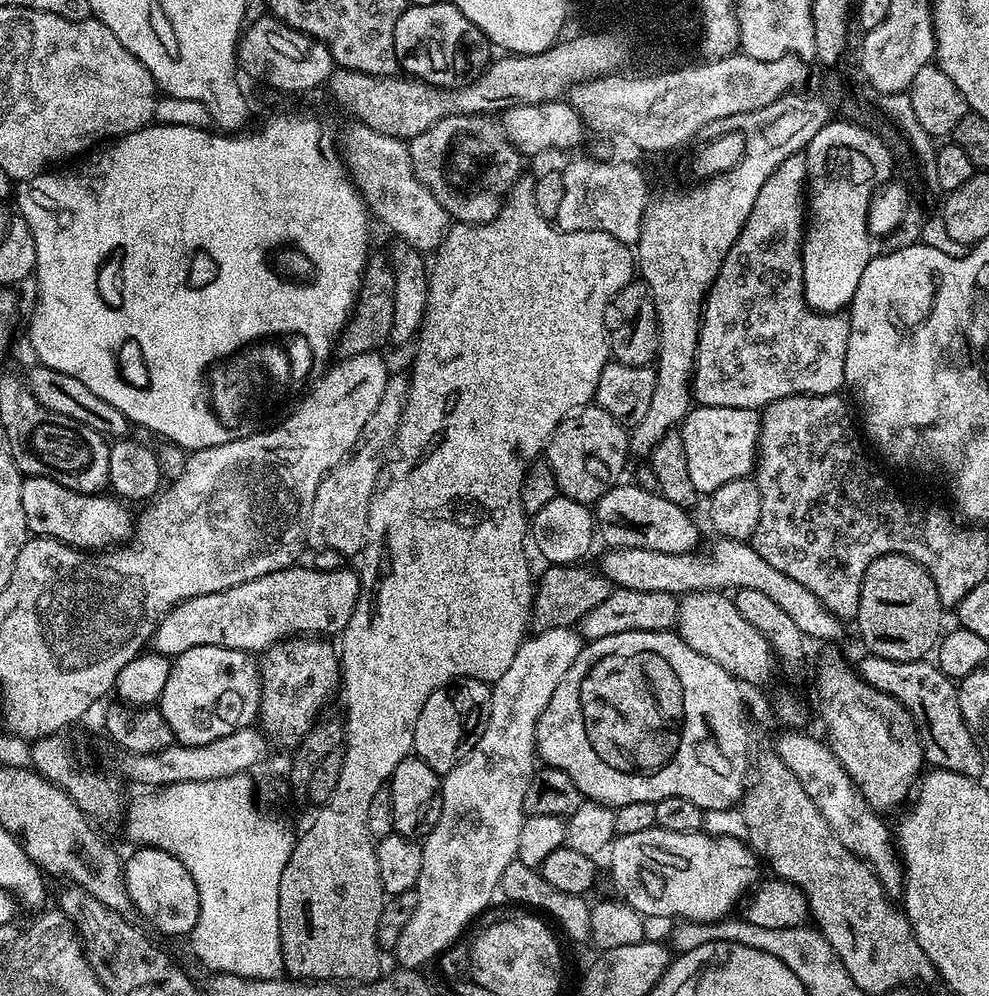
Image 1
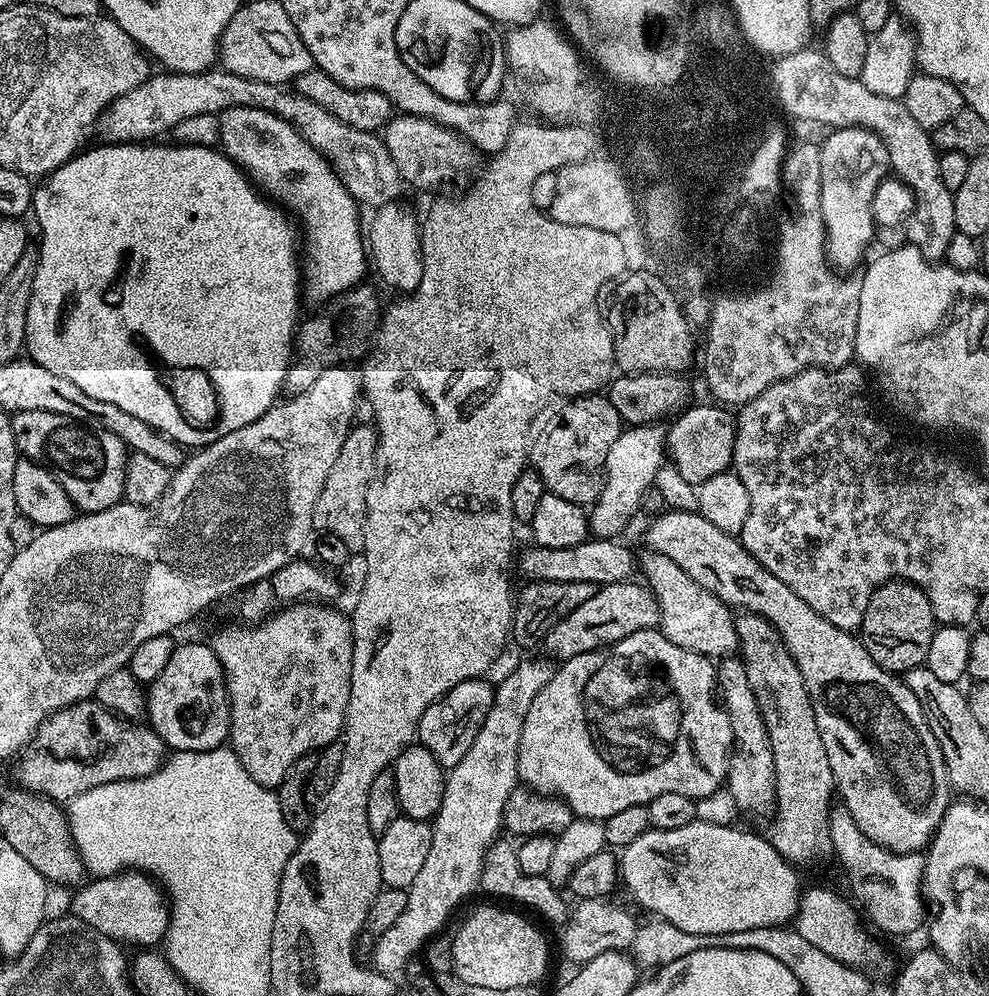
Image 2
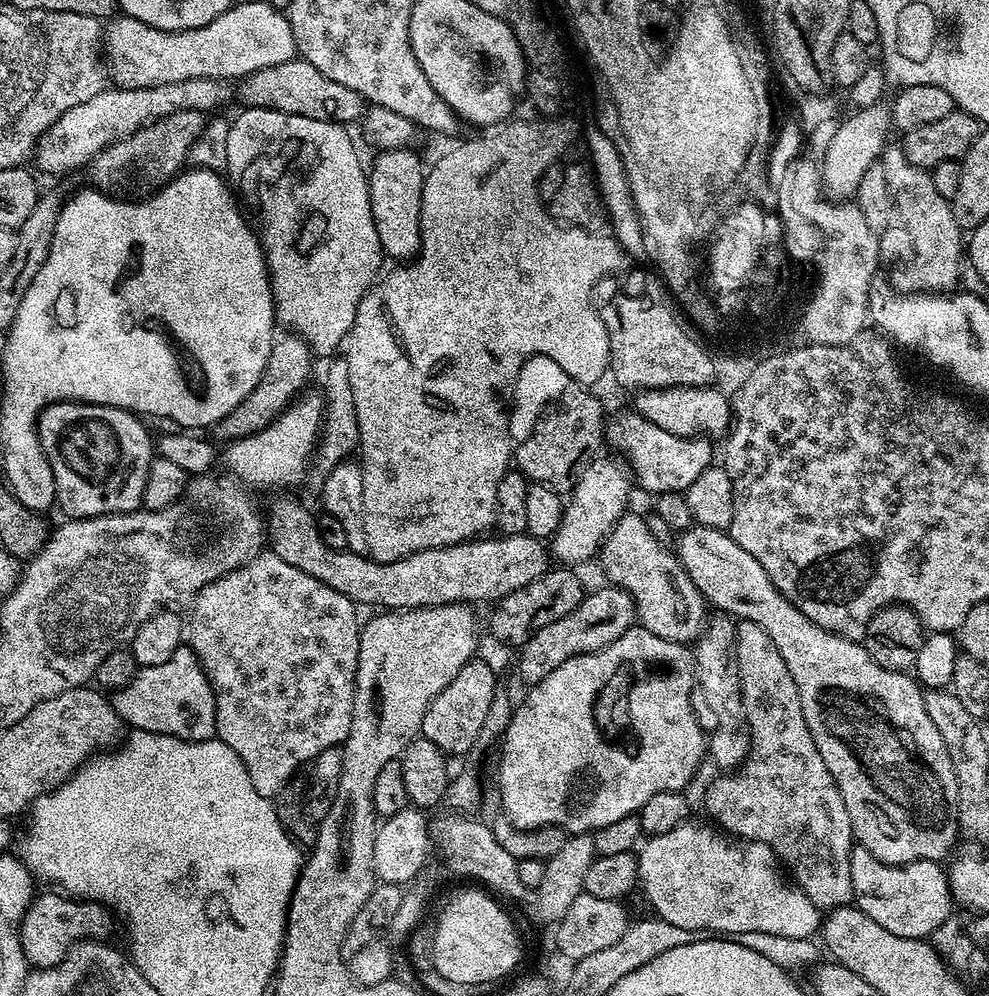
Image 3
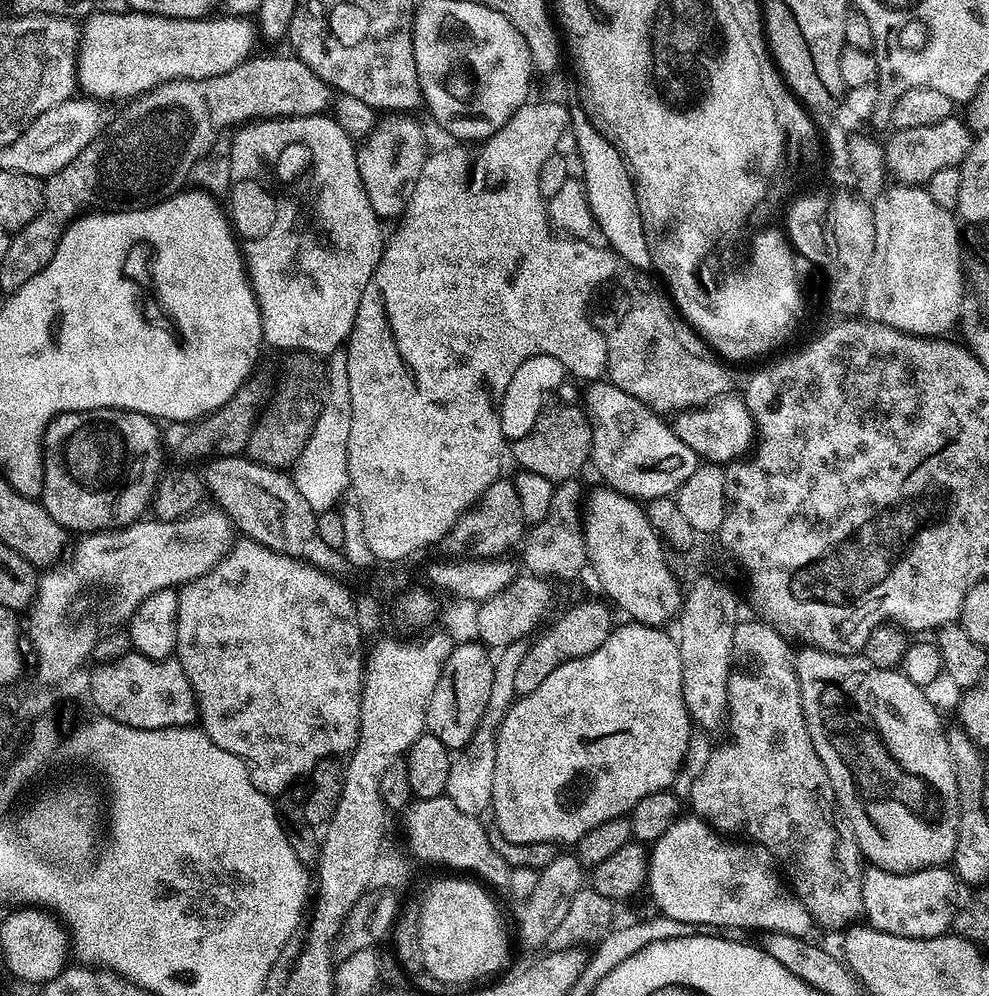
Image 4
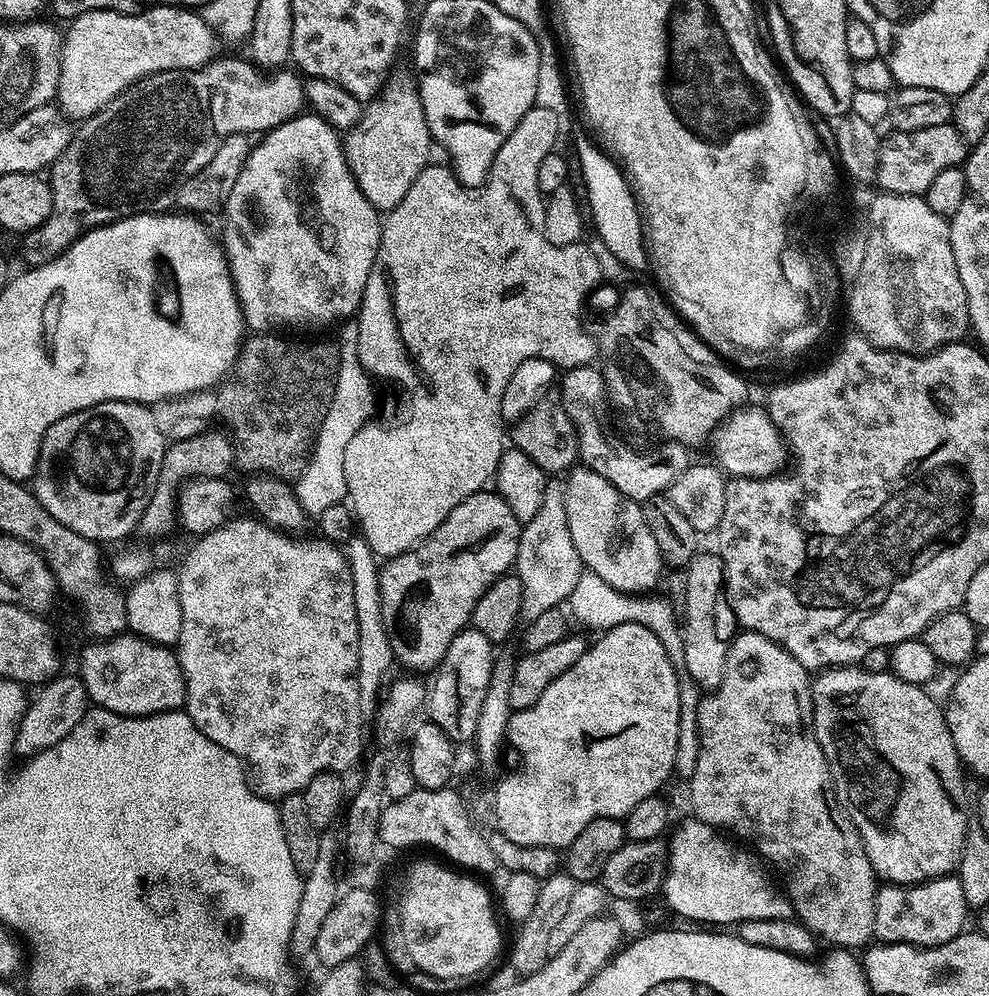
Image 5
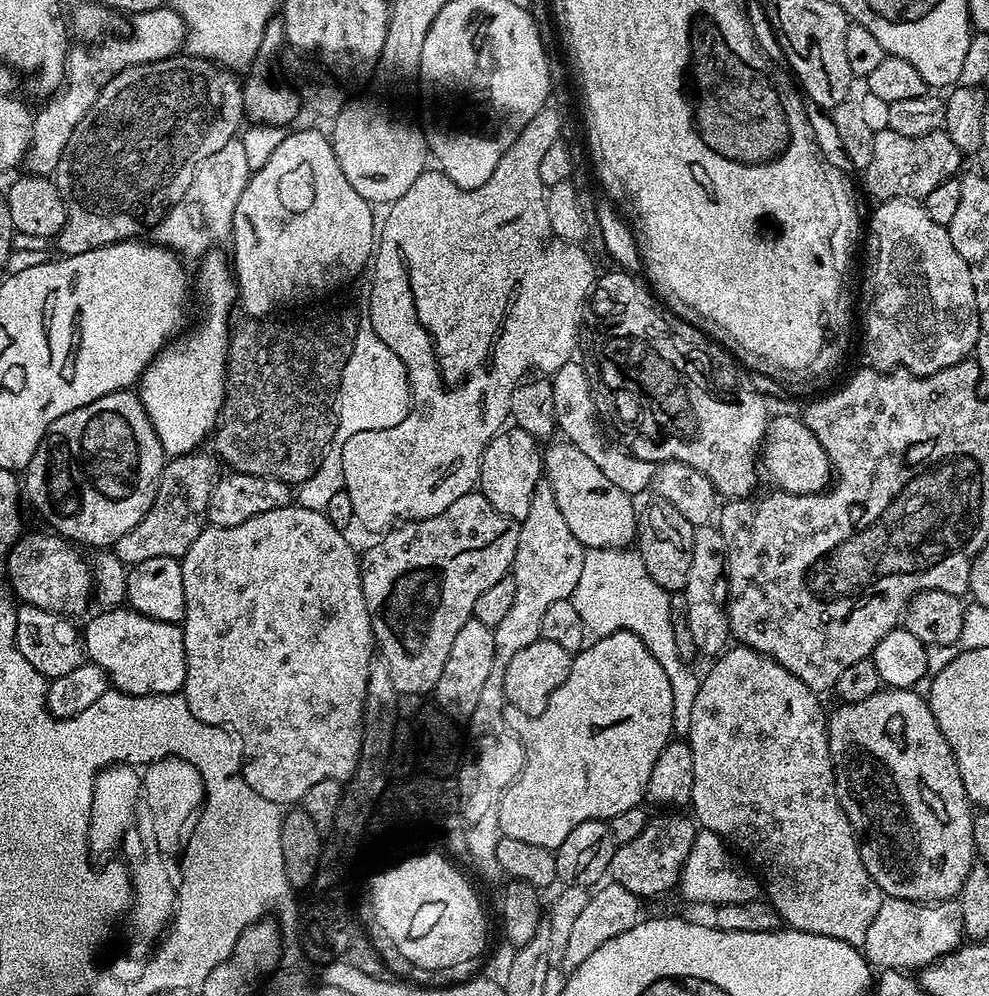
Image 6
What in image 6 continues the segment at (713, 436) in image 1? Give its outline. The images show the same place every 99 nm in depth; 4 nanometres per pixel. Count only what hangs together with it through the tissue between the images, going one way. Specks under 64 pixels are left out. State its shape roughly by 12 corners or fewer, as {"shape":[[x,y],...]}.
{"shape":[[573,358],[551,373],[559,435],[629,496],[656,464],[608,445],[588,372]]}

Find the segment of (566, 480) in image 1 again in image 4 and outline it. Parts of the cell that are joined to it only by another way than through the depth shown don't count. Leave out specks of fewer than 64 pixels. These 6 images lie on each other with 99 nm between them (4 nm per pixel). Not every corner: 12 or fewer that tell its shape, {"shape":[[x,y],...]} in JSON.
{"shape":[[579,407],[540,413],[510,456],[525,472],[575,480],[592,455]]}

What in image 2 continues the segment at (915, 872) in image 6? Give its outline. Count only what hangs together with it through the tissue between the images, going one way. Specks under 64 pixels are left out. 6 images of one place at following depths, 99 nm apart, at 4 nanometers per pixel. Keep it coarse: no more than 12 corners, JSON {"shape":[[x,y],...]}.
{"shape":[[699,513],[647,528],[778,630],[842,807],[891,852],[948,809],[918,698]]}

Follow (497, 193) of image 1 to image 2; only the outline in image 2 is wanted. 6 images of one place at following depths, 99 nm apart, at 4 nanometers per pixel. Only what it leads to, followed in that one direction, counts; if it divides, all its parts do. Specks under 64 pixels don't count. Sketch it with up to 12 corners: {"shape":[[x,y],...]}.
{"shape":[[426,118],[382,129],[401,181],[436,192],[475,173],[477,148]]}

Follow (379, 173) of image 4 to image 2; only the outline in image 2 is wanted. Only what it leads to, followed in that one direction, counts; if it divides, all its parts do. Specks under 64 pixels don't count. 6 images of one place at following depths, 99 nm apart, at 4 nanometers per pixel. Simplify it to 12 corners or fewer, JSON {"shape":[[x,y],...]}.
{"shape":[[403,203],[375,209],[370,264],[396,291],[422,282],[421,221]]}

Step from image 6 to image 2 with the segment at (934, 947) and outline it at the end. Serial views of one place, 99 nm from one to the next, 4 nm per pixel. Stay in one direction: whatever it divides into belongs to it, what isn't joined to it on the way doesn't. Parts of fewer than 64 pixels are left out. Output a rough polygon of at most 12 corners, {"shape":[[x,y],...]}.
{"shape":[[842,806],[832,852],[884,932],[926,924],[924,856],[878,846]]}

